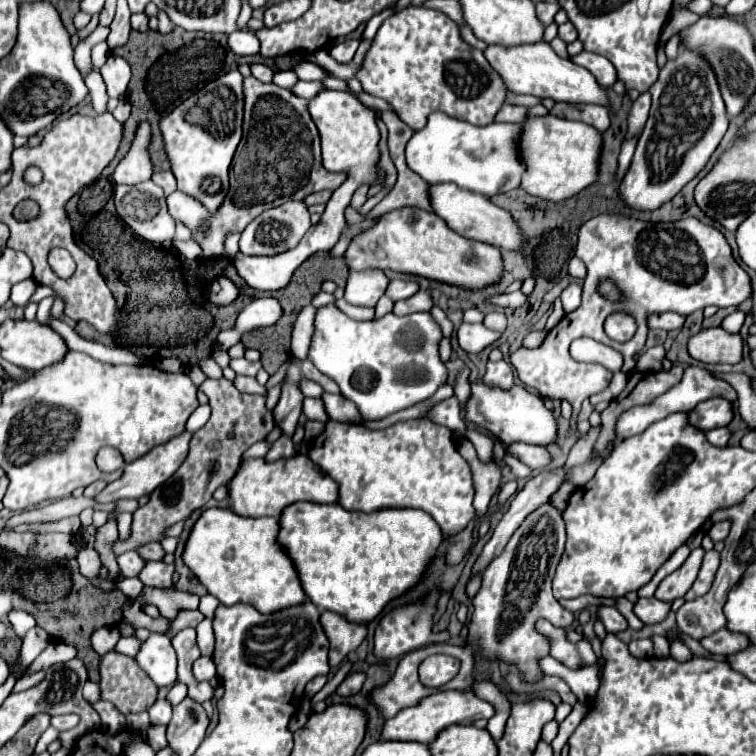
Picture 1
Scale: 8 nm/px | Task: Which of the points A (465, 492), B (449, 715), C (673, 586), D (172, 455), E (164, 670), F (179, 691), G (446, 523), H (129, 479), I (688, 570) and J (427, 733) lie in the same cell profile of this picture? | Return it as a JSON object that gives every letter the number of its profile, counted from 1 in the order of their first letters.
{"A":1,"B":2,"C":3,"D":4,"E":5,"F":6,"G":1,"H":4,"I":3,"J":2}

